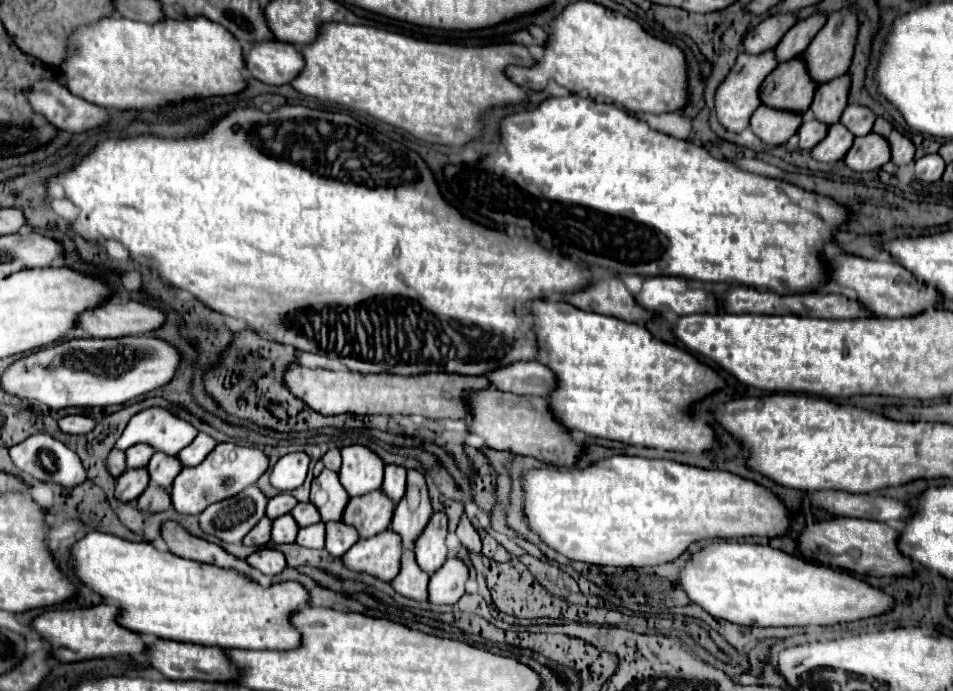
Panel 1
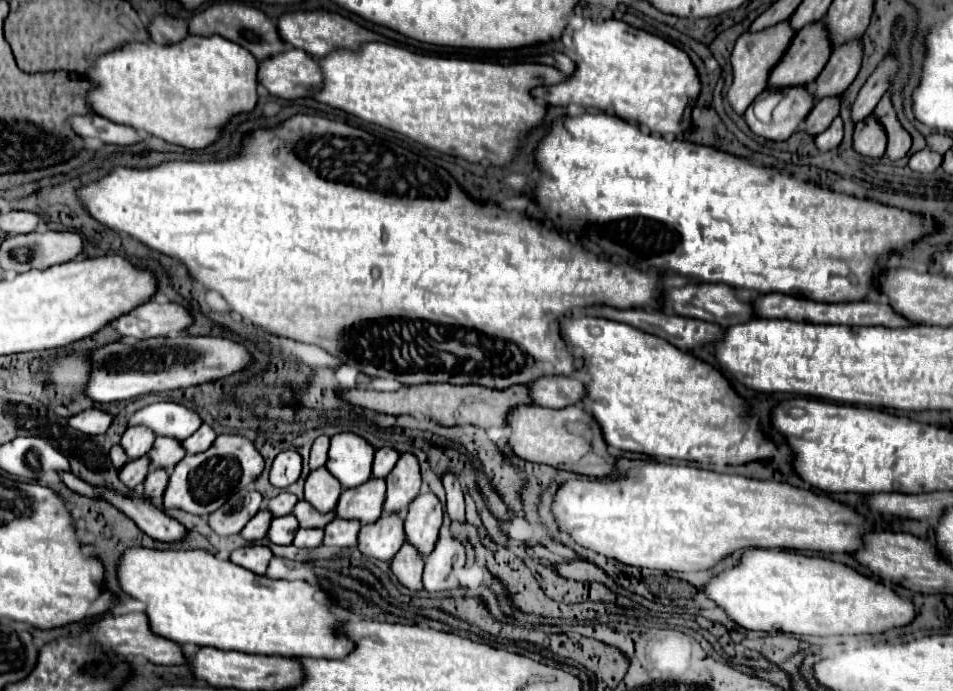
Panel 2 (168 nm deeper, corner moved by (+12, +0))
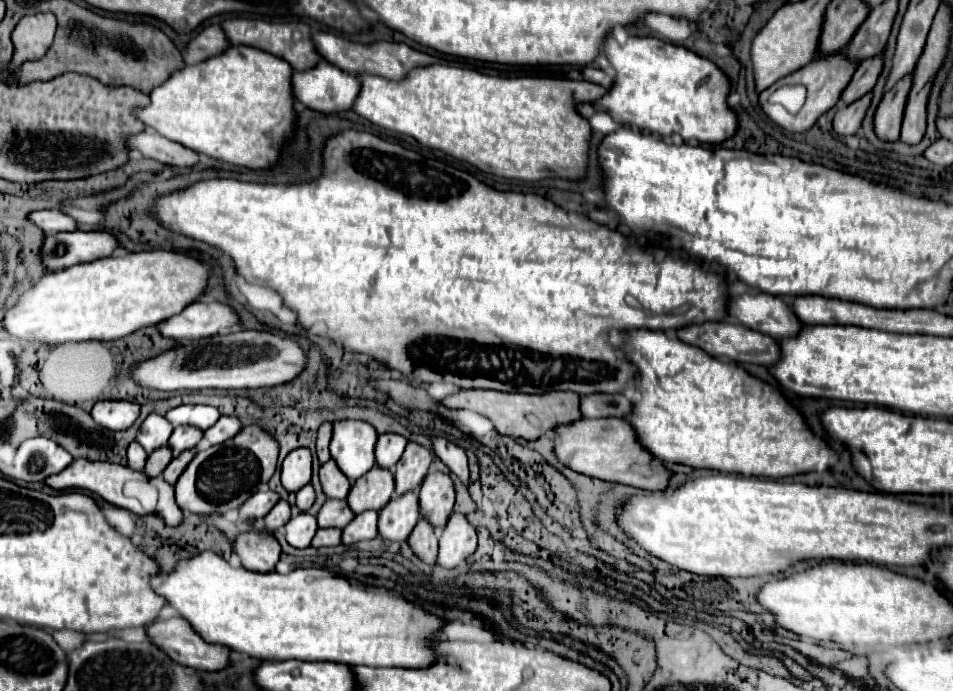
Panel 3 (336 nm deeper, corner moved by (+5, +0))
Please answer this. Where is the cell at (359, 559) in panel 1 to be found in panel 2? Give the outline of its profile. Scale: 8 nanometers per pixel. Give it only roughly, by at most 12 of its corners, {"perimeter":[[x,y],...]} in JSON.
{"perimeter":[[382,514],[358,532],[364,556],[390,562],[404,544],[402,516]]}

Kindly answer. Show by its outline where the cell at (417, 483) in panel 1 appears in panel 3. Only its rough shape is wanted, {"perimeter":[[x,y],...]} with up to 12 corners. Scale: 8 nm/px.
{"perimeter":[[409,442],[395,466],[395,494],[419,490],[431,450]]}

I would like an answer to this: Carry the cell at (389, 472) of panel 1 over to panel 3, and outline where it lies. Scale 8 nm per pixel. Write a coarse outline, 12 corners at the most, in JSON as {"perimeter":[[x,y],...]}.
{"perimeter":[[393,432],[379,434],[377,464],[391,470],[407,440]]}

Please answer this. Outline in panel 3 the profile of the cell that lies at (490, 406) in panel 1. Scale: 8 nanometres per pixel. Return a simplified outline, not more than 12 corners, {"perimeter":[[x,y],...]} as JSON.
{"perimeter":[[627,420],[557,428],[565,466],[605,482],[665,490]]}

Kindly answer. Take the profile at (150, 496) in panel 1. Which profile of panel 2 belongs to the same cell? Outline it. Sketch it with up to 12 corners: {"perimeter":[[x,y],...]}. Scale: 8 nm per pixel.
{"perimeter":[[150,470],[144,480],[144,496],[162,498],[168,474]]}

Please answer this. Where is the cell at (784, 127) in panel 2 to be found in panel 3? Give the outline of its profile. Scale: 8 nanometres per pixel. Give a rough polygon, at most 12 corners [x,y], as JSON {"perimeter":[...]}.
{"perimeter":[[839,52],[819,56],[769,88],[803,84],[797,114],[761,96],[773,122],[805,132],[837,104],[857,64]]}

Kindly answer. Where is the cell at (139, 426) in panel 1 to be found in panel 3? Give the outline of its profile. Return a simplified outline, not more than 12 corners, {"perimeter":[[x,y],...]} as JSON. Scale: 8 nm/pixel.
{"perimeter":[[177,406],[165,414],[173,426],[191,424],[201,430],[221,416],[213,406]]}

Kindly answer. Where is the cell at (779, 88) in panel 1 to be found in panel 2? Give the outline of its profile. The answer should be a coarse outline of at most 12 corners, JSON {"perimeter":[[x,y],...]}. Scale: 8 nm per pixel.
{"perimeter":[[824,22],[794,34],[768,88],[808,86],[830,58]]}

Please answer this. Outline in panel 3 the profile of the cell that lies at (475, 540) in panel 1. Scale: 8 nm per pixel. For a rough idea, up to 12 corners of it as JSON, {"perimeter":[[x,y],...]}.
{"perimeter":[[431,436],[435,456],[467,484],[467,454],[457,444]]}

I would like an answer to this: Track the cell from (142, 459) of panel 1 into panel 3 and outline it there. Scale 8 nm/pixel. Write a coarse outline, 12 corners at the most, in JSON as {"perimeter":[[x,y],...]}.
{"perimeter":[[149,414],[137,442],[151,454],[169,442],[173,426],[165,416]]}

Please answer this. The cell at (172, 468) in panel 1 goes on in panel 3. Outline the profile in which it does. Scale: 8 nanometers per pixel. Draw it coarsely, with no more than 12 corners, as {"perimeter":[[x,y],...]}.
{"perimeter":[[177,426],[169,438],[173,454],[193,448],[203,432],[193,426]]}

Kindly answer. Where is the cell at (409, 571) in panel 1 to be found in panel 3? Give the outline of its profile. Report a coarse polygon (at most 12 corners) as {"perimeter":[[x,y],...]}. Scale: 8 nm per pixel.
{"perimeter":[[421,518],[409,546],[427,564],[437,560],[437,532]]}

